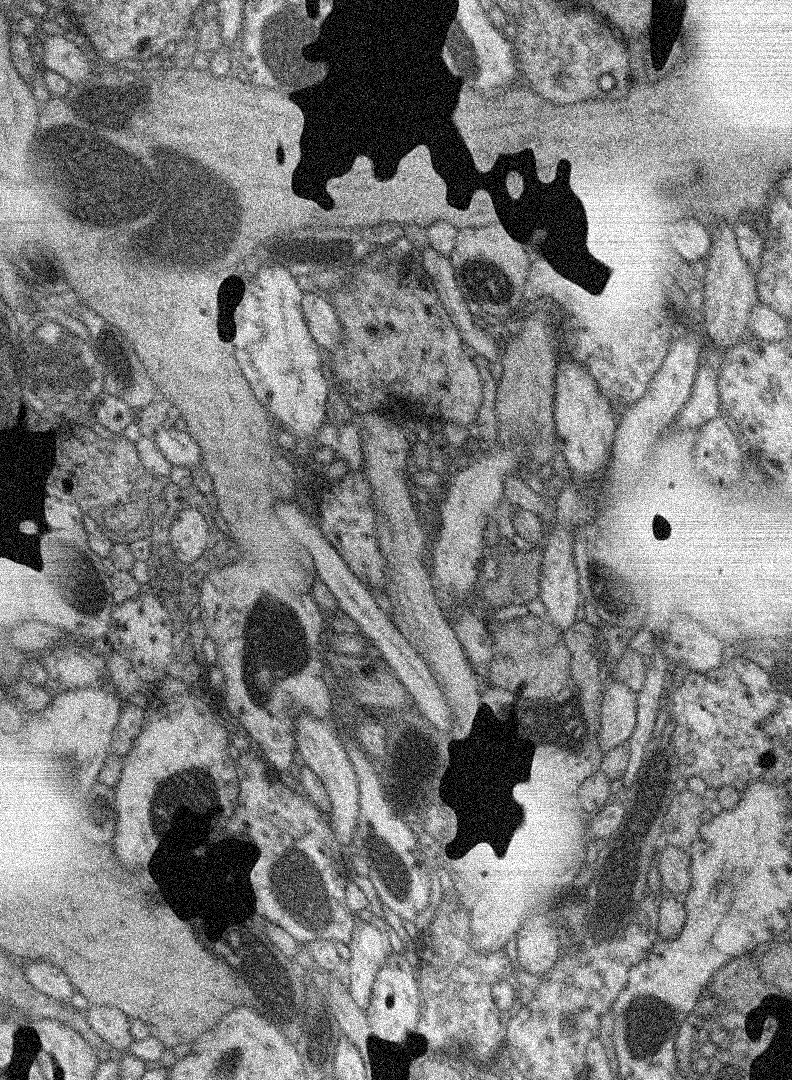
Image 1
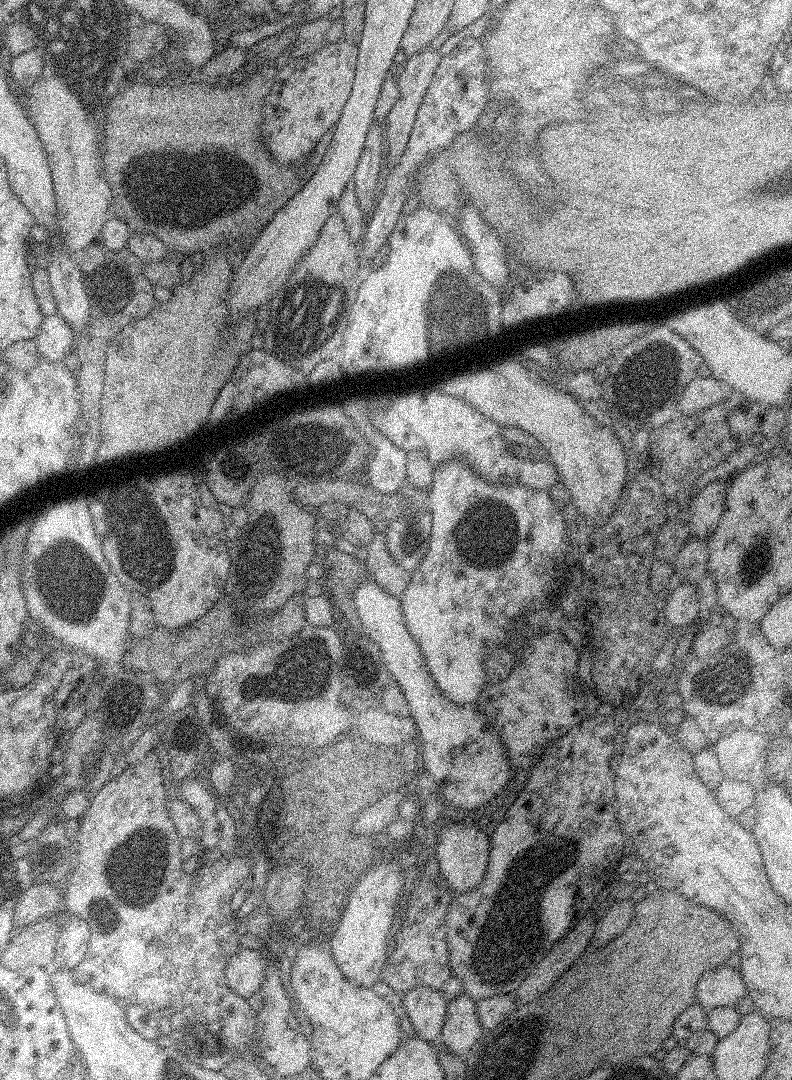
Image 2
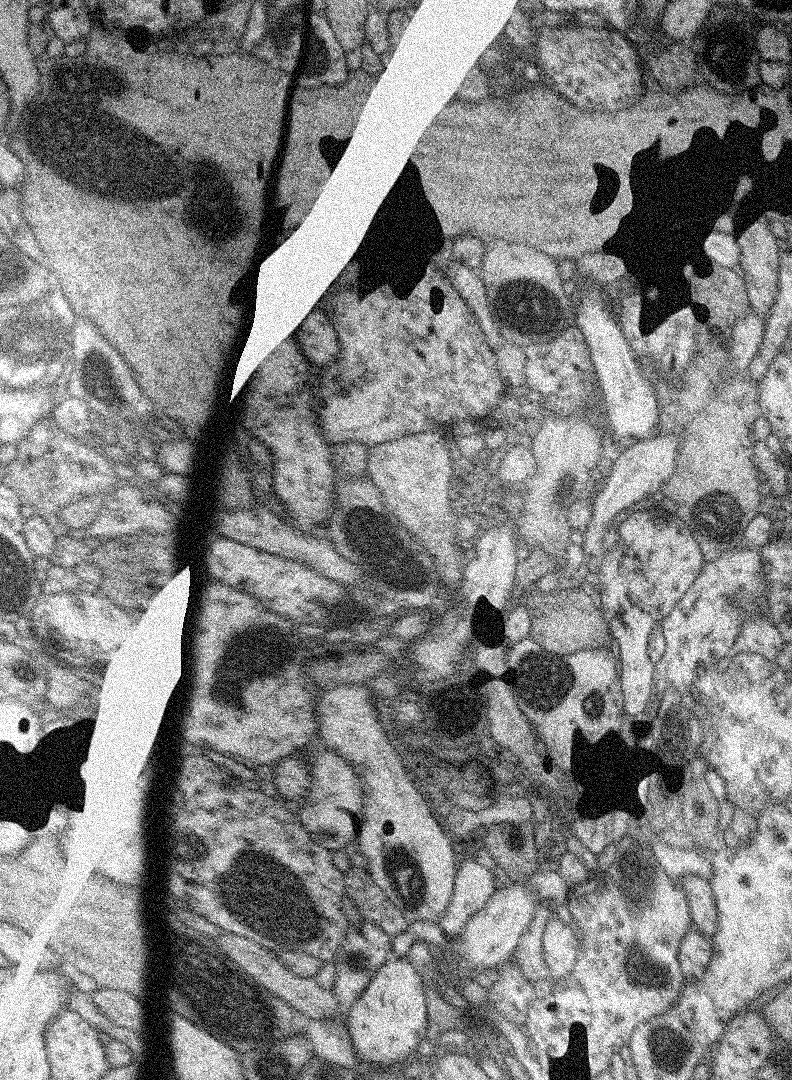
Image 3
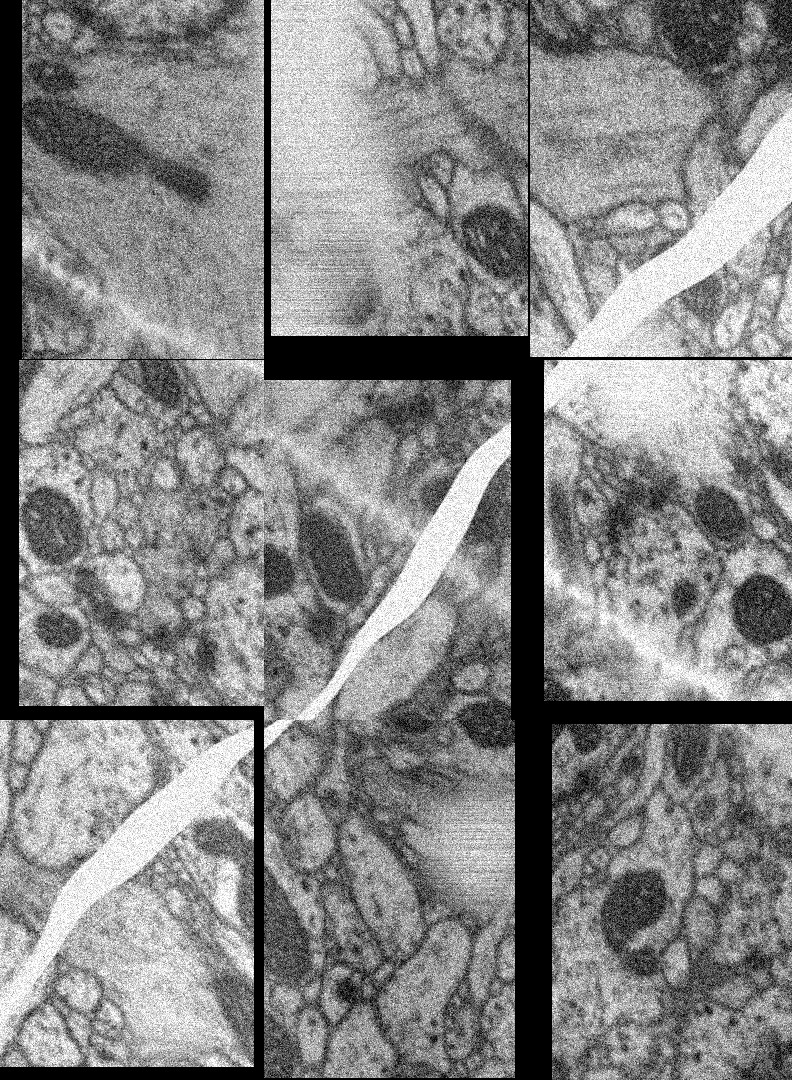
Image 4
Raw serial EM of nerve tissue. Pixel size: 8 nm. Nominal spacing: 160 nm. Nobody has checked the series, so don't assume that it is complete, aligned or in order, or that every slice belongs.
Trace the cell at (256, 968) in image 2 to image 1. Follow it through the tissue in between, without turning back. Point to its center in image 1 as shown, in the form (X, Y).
(537, 943)

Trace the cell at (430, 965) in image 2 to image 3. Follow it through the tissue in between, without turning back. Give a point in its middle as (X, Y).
(371, 904)

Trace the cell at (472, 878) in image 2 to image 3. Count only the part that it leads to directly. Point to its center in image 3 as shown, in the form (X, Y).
(331, 813)

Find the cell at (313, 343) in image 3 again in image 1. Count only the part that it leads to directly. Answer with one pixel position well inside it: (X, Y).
(322, 324)

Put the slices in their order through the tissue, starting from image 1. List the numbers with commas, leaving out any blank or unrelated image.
1, 3, 4, 2

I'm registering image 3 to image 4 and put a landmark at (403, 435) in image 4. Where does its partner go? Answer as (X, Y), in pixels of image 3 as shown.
(443, 434)

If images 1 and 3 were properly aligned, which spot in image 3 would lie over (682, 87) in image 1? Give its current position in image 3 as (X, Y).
(708, 108)

